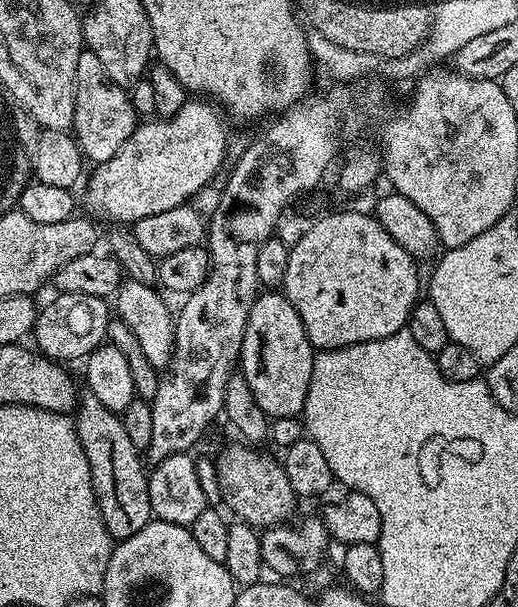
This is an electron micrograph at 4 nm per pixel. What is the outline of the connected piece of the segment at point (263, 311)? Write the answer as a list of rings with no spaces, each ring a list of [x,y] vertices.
[[[260,291],[253,302],[253,310],[249,310],[239,364],[249,390],[253,390],[253,398],[257,398],[257,406],[261,406],[269,418],[299,416],[302,413],[309,394],[315,354],[316,349],[312,348],[305,334],[305,326],[297,310],[293,310],[282,291]]]

